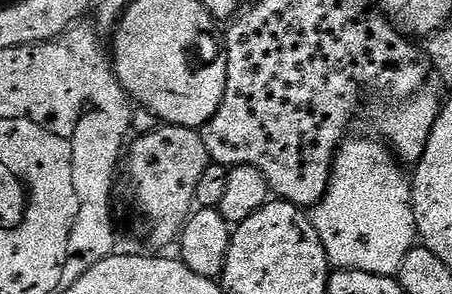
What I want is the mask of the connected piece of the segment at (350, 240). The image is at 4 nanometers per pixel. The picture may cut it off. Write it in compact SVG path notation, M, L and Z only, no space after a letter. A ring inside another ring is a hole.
M348 138L340 144L339 151L335 153L331 187L327 195L310 209L309 215L321 238L321 246L325 246L327 259L336 269L398 277L405 254L409 254L409 250L417 244L411 176L390 147L375 140Z

